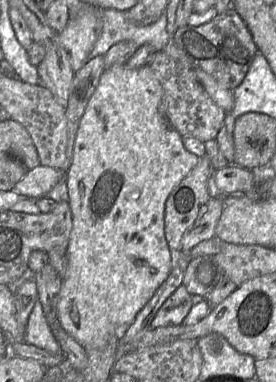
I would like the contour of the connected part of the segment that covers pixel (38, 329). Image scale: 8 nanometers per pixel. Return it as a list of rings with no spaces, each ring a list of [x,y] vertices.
[[[39,300],[36,301],[25,329],[25,341],[51,353],[60,353],[61,348],[52,334]]]

